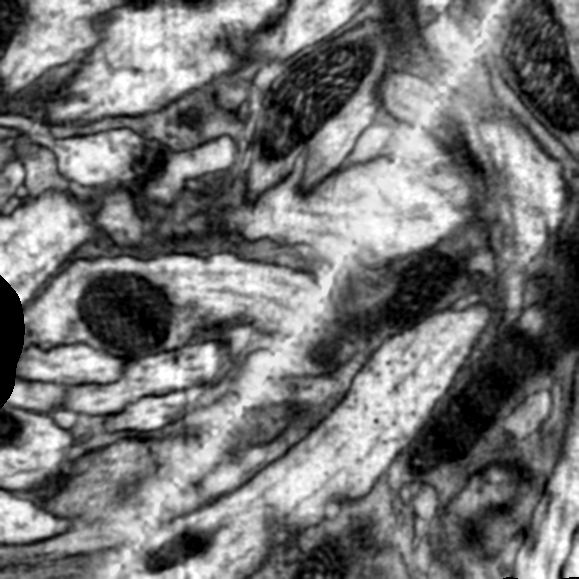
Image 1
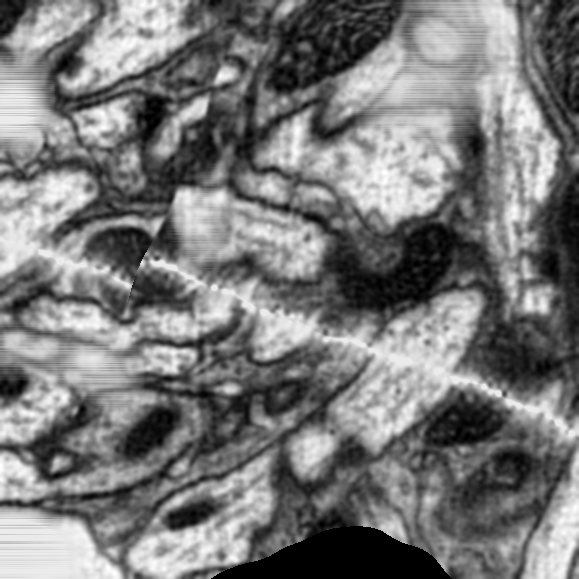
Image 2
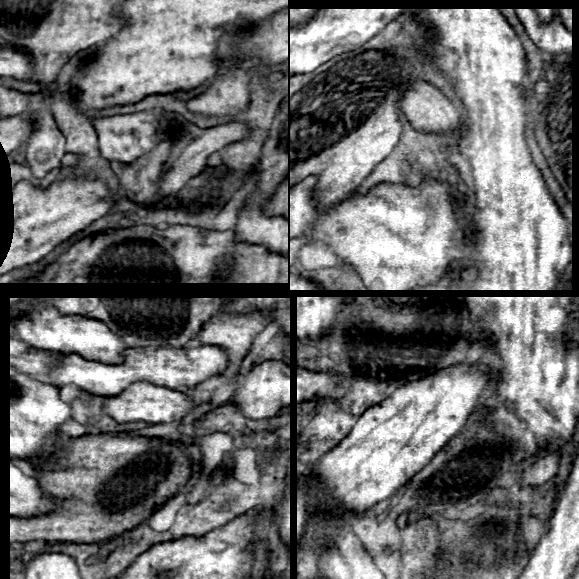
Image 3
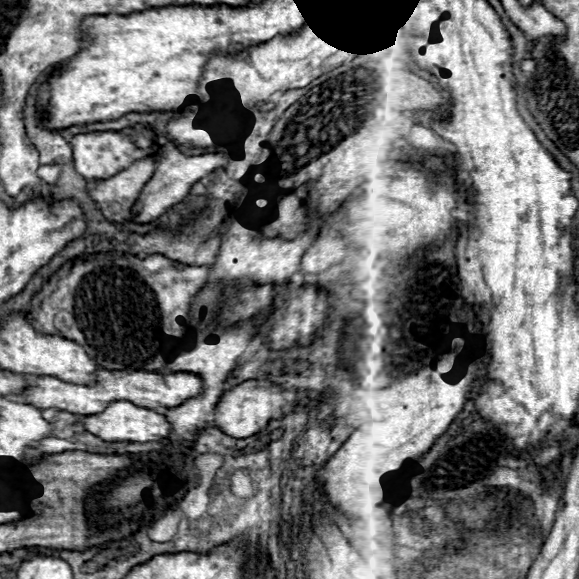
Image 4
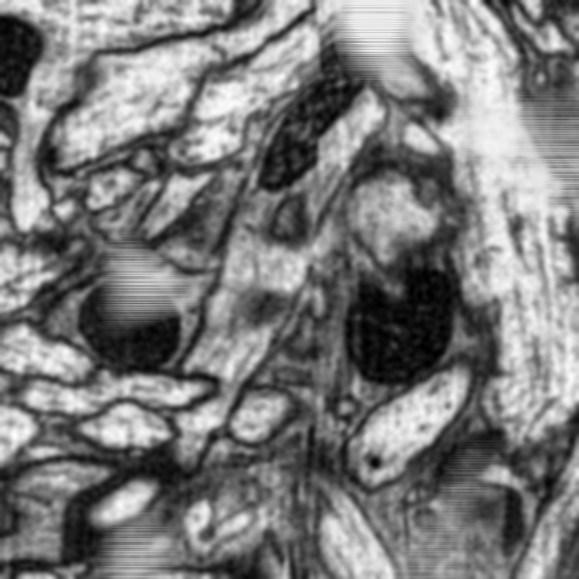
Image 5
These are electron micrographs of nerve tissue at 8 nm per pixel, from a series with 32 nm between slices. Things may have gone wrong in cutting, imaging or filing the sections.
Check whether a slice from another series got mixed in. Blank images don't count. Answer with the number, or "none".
none

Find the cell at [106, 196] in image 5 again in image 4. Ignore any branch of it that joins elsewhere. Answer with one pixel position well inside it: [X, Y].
[96, 157]

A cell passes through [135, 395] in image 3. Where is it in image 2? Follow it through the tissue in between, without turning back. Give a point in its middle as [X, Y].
[149, 359]

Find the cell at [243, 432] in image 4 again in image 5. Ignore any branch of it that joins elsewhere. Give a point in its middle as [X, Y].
[261, 412]

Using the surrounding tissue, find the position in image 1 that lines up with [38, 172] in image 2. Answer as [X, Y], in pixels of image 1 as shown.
[16, 210]

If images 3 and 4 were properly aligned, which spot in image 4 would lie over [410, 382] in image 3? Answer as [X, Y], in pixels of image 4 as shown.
[409, 370]

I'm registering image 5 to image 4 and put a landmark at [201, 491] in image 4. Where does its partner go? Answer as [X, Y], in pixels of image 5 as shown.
[205, 502]

